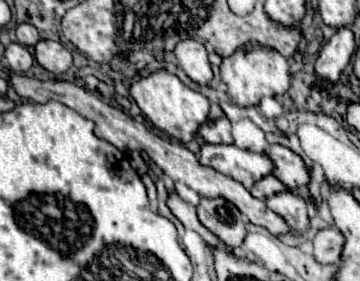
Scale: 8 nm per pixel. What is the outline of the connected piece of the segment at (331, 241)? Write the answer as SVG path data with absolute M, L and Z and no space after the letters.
M324 228L314 238L314 258L320 264L338 264L344 236L336 228Z

